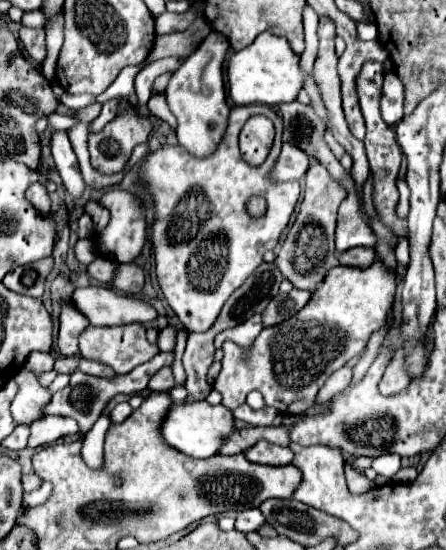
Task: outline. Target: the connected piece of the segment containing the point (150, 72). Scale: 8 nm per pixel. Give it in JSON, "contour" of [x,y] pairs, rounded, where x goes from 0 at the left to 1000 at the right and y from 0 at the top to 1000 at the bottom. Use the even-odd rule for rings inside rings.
{"contour":[[[372,104],[372,107],[354,107],[345,115],[336,115],[332,122],[323,122],[309,136],[305,136],[305,173],[309,173],[309,191],[327,191],[332,187],[332,173],[341,165],[341,151],[354,136],[372,133],[372,129],[395,129],[404,118],[413,115],[413,107],[399,104]]]}

